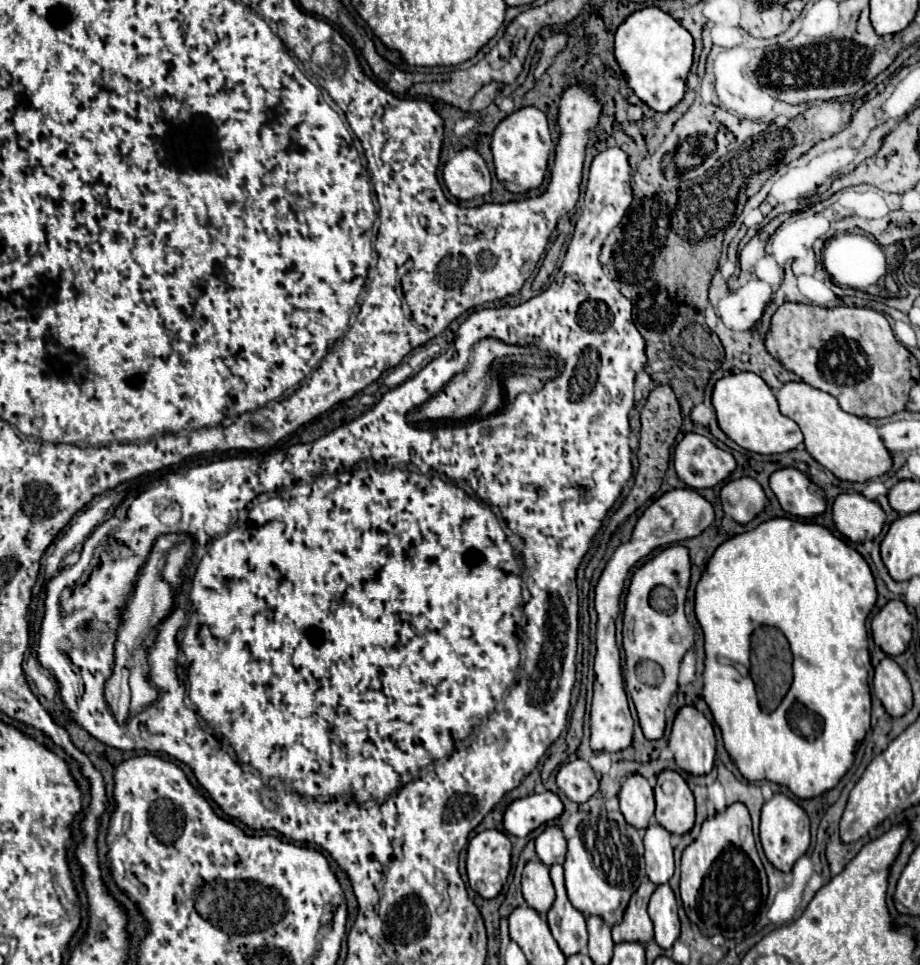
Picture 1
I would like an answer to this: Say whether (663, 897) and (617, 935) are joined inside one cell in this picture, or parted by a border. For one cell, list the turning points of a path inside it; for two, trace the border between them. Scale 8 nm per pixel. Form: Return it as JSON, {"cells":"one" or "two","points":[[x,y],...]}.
{"cells":"two","points":[[654,940],[653,923],[648,915],[648,905],[657,886]]}

